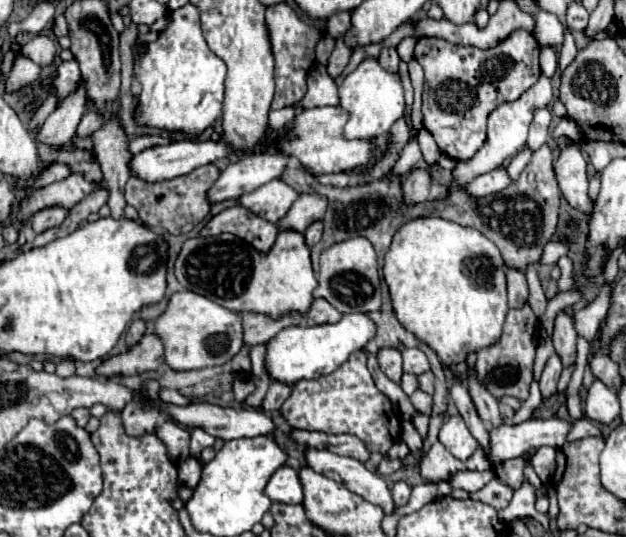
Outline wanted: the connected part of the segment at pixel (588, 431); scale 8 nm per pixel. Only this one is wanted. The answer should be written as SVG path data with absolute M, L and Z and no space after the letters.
M582 417L582 419L574 421L572 429L570 429L568 435L566 435L566 441L572 443L572 441L578 441L578 439L582 439L582 437L590 437L590 435L598 435L598 433L600 433L600 429L598 429L590 419Z

